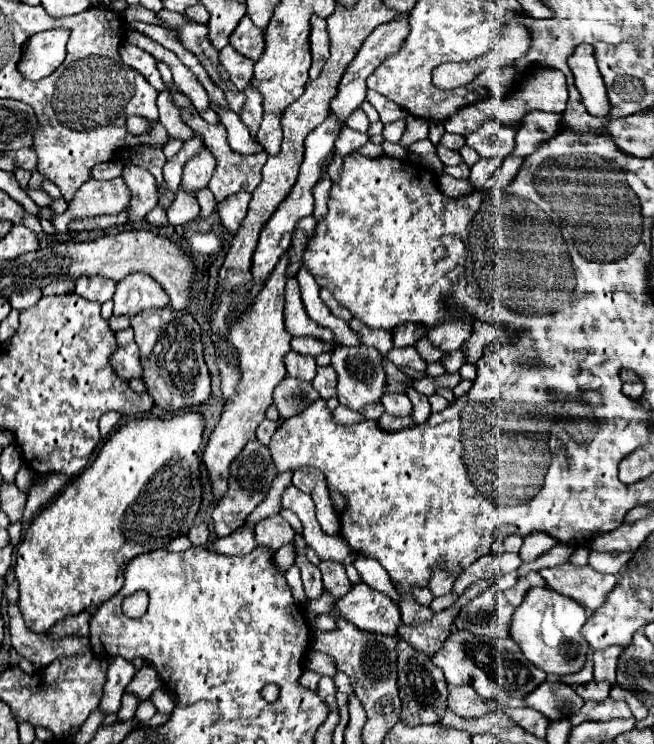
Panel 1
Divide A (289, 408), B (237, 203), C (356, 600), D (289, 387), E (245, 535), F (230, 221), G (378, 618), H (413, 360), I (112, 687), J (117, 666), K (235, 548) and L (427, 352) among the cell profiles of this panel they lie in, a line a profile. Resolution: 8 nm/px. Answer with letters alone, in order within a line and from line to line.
A D
B F
C G
E K
H
I J
L

